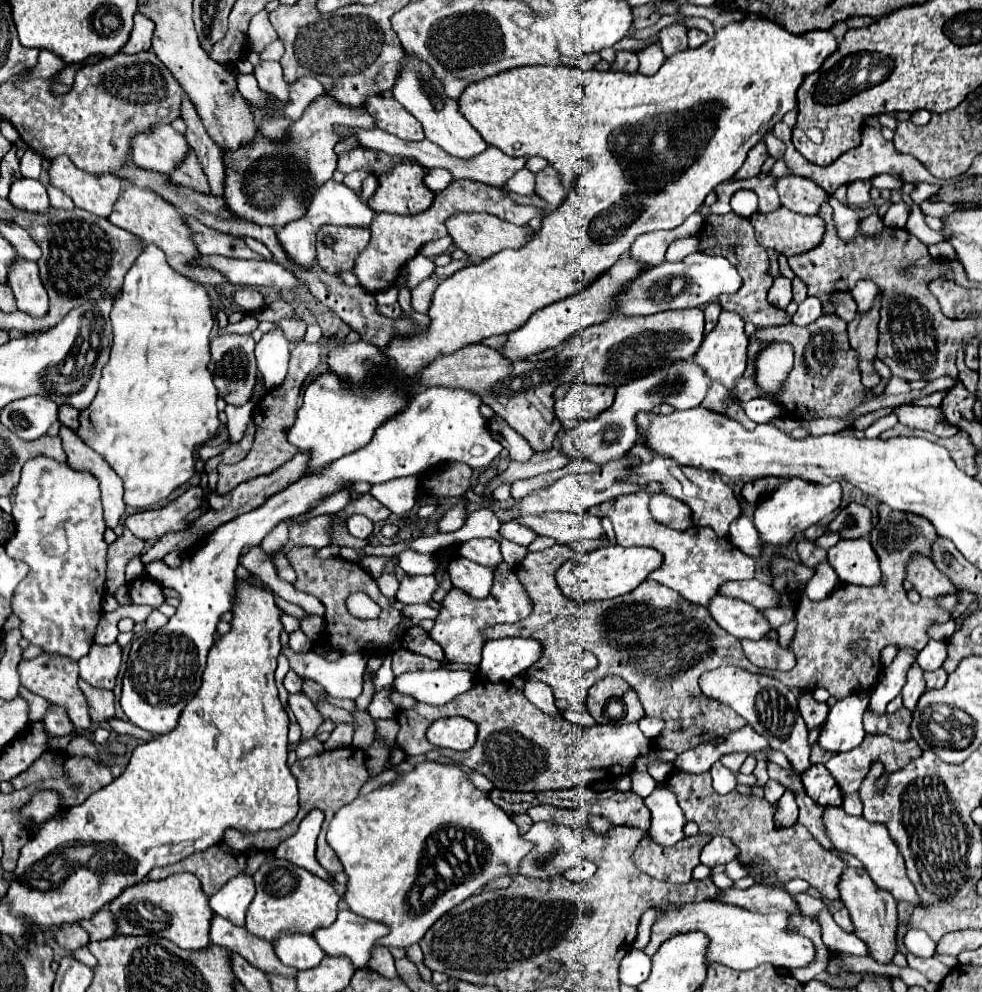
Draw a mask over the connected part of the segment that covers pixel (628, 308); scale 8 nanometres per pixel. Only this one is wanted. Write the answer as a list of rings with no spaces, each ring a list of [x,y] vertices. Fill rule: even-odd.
[[[694,253],[688,255],[680,263],[664,261],[652,269],[646,269],[632,285],[622,293],[620,299],[620,313],[622,315],[652,315],[662,313],[670,309],[686,309],[686,307],[704,307],[710,301],[716,301],[722,293],[736,293],[742,285],[742,277],[736,271],[736,267],[716,255],[706,253]],[[680,285],[680,291],[674,287]]]

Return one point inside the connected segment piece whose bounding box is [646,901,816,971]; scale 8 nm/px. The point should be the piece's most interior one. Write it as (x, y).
(741, 939)

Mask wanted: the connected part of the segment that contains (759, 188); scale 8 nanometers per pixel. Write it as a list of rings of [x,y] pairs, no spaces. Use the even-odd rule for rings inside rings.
[[[746,179],[746,181],[726,181],[726,183],[736,183],[738,189],[752,189],[758,195],[758,211],[760,213],[768,213],[768,197],[774,193],[774,189],[770,187],[770,179]]]

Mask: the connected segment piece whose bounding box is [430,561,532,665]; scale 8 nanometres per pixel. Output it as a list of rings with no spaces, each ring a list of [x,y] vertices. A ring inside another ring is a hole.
[[[503,561],[495,569],[492,593],[488,597],[476,599],[458,587],[452,587],[448,591],[448,595],[440,603],[438,617],[434,619],[430,637],[444,649],[448,661],[462,663],[462,665],[478,665],[481,662],[481,649],[488,641],[482,635],[482,631],[498,623],[520,621],[528,617],[530,611],[532,611],[532,599],[528,597],[528,593],[524,593],[524,587],[520,585],[516,571]]]

